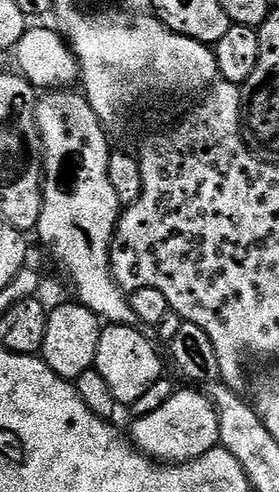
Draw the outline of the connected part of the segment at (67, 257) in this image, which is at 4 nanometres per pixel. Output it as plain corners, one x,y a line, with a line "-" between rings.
72,89
49,90
39,96
36,105
36,120
44,146
44,204
35,234
40,235
41,241
60,262
61,269
68,274
68,279
76,290
75,298
83,307
93,311
97,319
105,324
139,328
141,324
134,309
130,309
128,295
124,288
117,285
112,275
112,238
120,219
122,204
118,201
118,193
114,193
114,185
110,185
109,132
88,104
87,98
80,93
75,95
74,92
76,91

